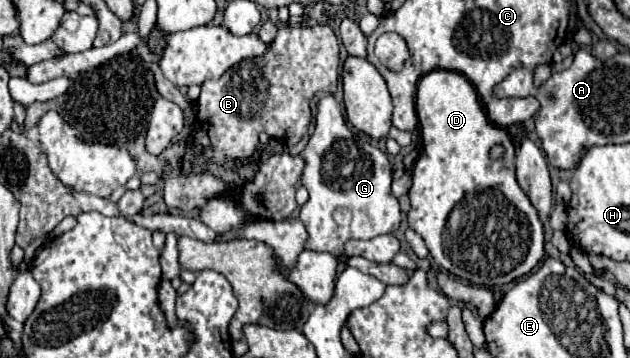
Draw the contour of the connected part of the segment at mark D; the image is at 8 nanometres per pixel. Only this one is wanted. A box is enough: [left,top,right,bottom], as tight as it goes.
[409,69,545,287]

